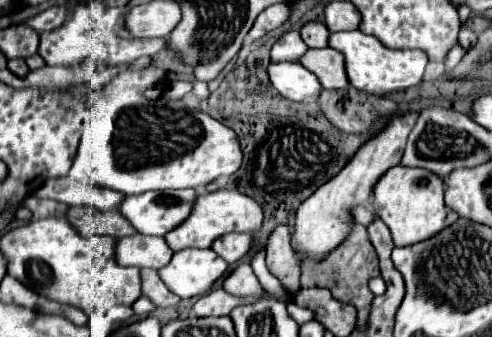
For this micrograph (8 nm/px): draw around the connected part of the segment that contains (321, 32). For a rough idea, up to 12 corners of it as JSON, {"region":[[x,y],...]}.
{"region":[[307,22],[301,38],[309,48],[325,48],[329,30],[323,22]]}

